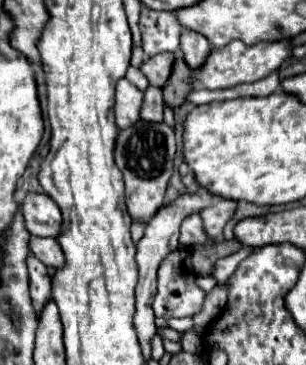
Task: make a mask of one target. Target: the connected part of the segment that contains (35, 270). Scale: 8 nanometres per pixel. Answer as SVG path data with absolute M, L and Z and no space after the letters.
M29 255L27 265L29 265L29 277L31 277L31 301L33 301L35 315L39 317L45 303L51 299L51 279L47 275L47 267L33 255Z

